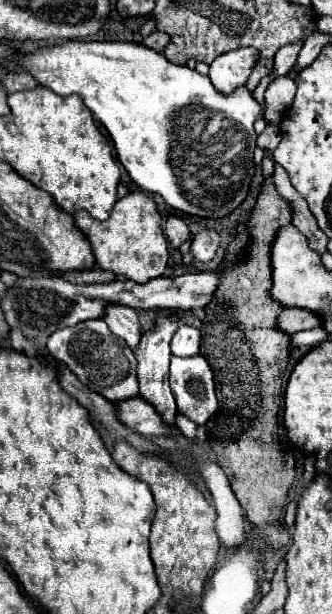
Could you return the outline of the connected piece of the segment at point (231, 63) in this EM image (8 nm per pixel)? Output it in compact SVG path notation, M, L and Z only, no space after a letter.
M240 47L214 59L208 77L220 93L230 95L236 87L246 85L256 61L258 51L254 47Z

